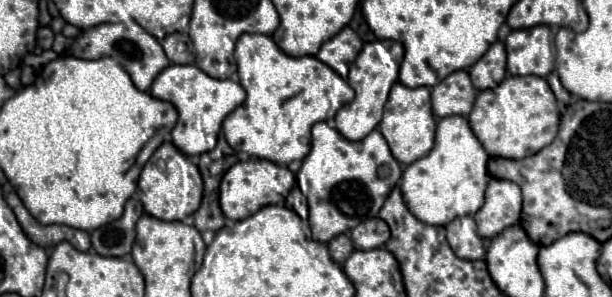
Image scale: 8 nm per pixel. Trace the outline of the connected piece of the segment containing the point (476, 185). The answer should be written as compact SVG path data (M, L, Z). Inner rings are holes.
M445 116L437 122L433 150L409 164L401 178L401 194L409 212L425 224L447 226L457 216L473 216L483 206L483 194L489 184L487 152L469 128L463 116Z

